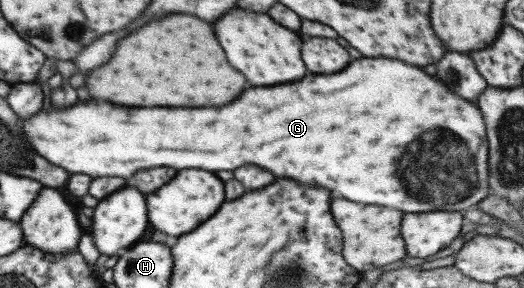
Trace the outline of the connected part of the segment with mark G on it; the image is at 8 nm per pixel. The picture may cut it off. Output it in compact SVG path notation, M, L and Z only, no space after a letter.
M360 57L352 63L346 65L346 69L332 73L332 75L304 75L300 81L296 83L288 83L288 85L274 85L274 87L248 87L246 91L242 91L242 95L238 99L234 99L234 103L222 105L220 109L216 107L204 107L204 109L164 109L164 107L120 107L120 105L112 105L106 101L84 101L84 103L74 103L66 109L40 109L38 113L34 113L28 119L20 119L22 131L28 139L28 143L32 145L32 149L44 157L48 163L62 167L68 173L84 173L88 177L130 177L140 169L148 169L148 167L174 167L174 169L204 169L204 171L232 171L240 165L258 165L270 173L274 173L274 177L288 177L294 179L296 183L302 185L318 185L330 191L332 199L334 197L344 197L348 201L354 203L364 203L364 205L382 205L382 207L392 207L392 209L400 209L404 213L420 213L420 211L438 211L444 212L462 212L467 208L475 207L481 200L489 195L488 187L488 169L486 169L486 159L488 156L488 141L486 141L486 129L484 129L484 121L482 121L482 113L480 109L470 103L470 101L462 101L462 97L458 97L454 91L450 91L448 87L444 89L444 83L440 83L438 79L426 75L420 67L414 65L404 65L402 61L394 61L394 59L384 59L384 57Z

